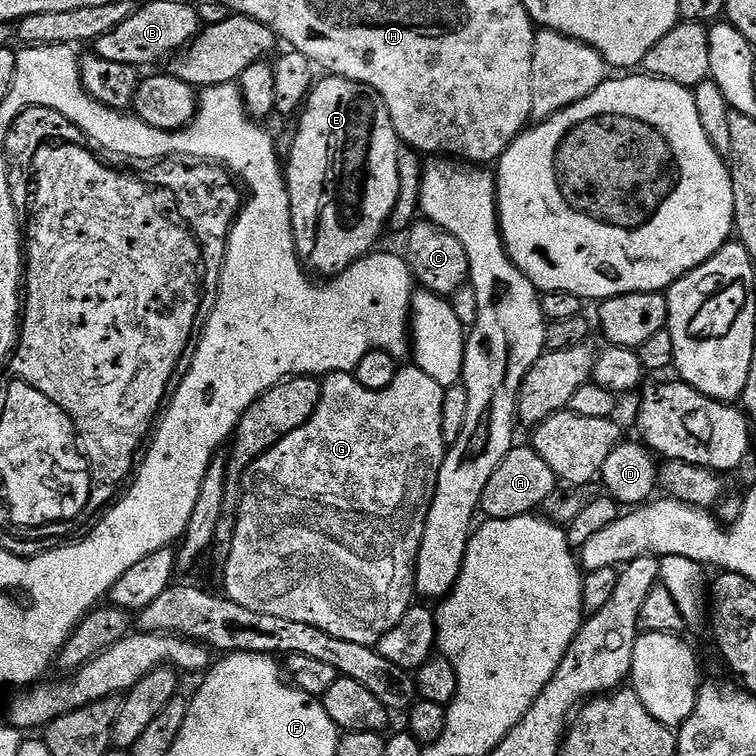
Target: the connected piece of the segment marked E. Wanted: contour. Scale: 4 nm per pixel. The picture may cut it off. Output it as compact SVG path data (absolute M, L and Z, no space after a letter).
M325 75L323 78L317 79L316 87L308 96L308 103L304 105L299 113L299 120L300 125L296 128L296 137L292 140L292 153L286 156L286 179L288 181L288 193L290 194L290 210L292 211L292 229L296 239L296 253L300 255L300 262L309 273L320 278L335 278L341 272L346 271L351 264L369 255L377 247L376 239L383 234L384 228L386 232L389 227L392 211L398 202L398 190L400 189L398 150L402 147L402 141L394 130L390 110L386 110L386 102L382 102L379 94L370 86L347 80L344 76Z

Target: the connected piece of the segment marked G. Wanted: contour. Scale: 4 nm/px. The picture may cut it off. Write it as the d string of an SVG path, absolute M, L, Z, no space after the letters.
M415 366L401 367L394 382L386 390L366 390L350 372L329 372L320 385L322 398L318 410L298 430L286 434L268 452L260 455L246 470L240 484L240 513L234 530L234 546L224 567L224 588L229 600L246 606L246 610L258 610L258 614L274 614L274 618L290 618L290 622L306 622L306 626L318 626L342 642L358 642L369 646L379 645L380 639L413 607L412 596L416 590L416 559L422 546L422 534L426 530L426 518L438 490L438 474L444 465L446 443L443 438L443 398L445 388L438 386L430 374L422 374Z

